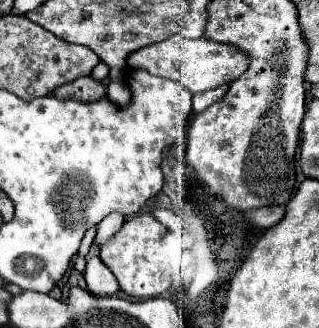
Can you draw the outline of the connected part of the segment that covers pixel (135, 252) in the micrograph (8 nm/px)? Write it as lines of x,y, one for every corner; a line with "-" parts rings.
138,213
122,225
116,237
112,237
106,245
102,245
100,259
116,275
120,289
124,293
138,299
150,299
170,289
172,277
168,271
164,271
162,261
158,261
158,249
156,249
164,235
166,227
152,213

